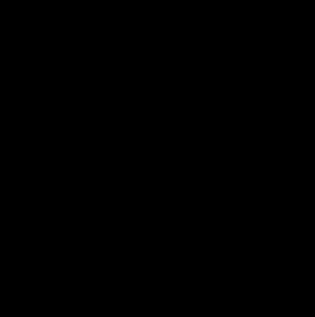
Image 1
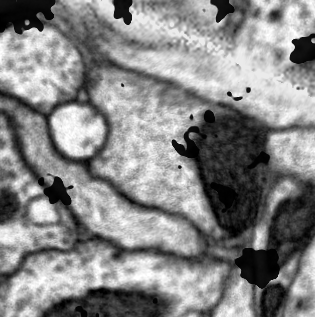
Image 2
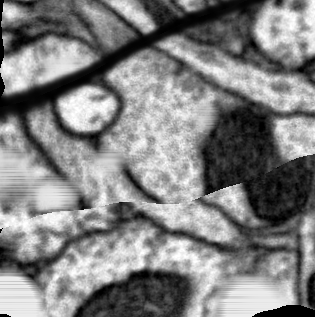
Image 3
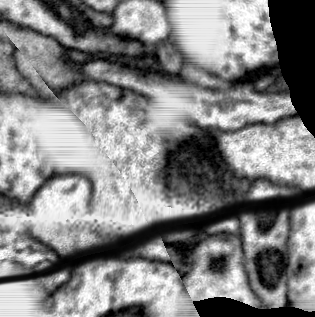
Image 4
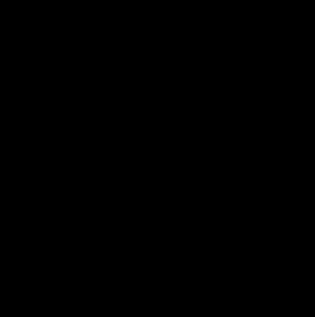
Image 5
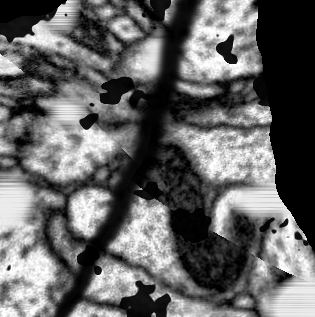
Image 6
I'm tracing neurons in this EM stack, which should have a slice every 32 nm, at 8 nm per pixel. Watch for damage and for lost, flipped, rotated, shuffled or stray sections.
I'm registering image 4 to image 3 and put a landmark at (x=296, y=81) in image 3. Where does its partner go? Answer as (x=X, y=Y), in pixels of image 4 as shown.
(x=240, y=94)

